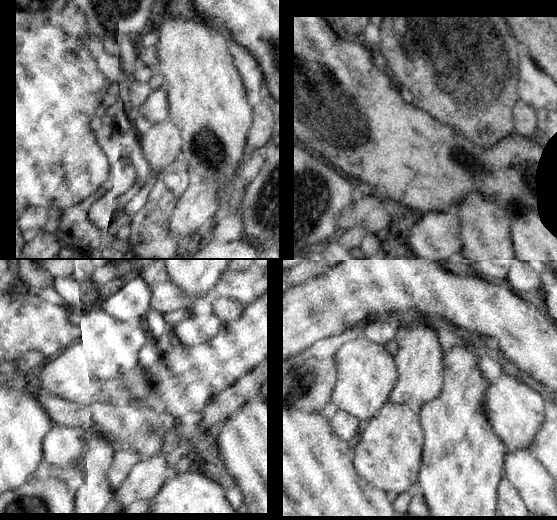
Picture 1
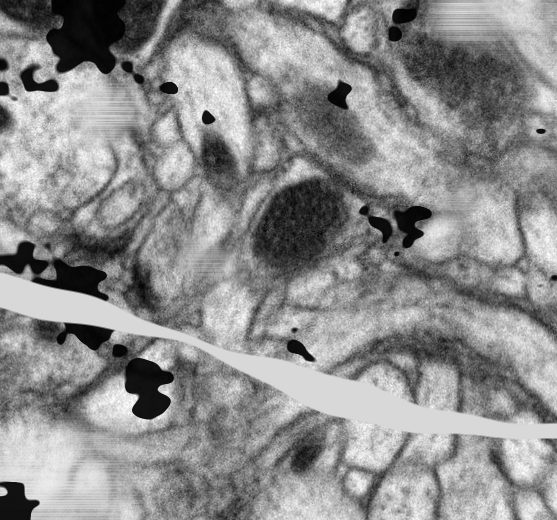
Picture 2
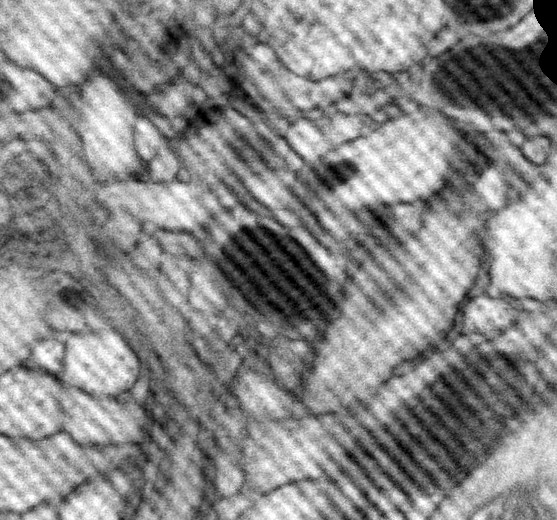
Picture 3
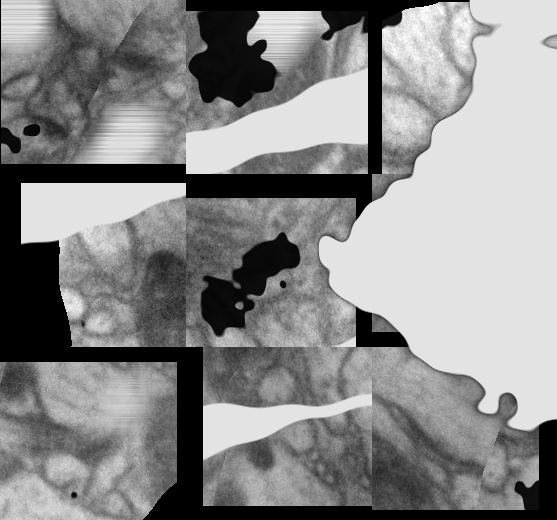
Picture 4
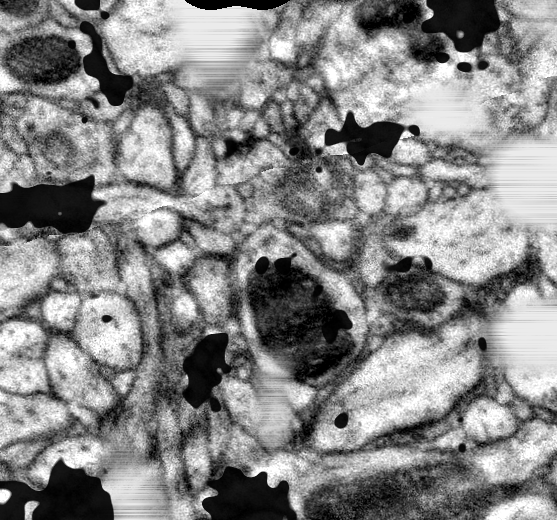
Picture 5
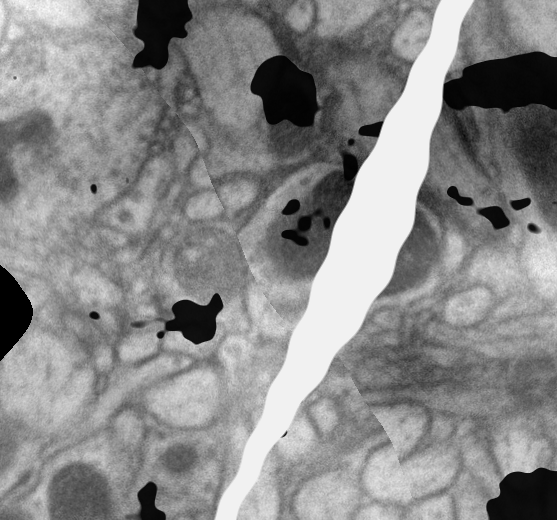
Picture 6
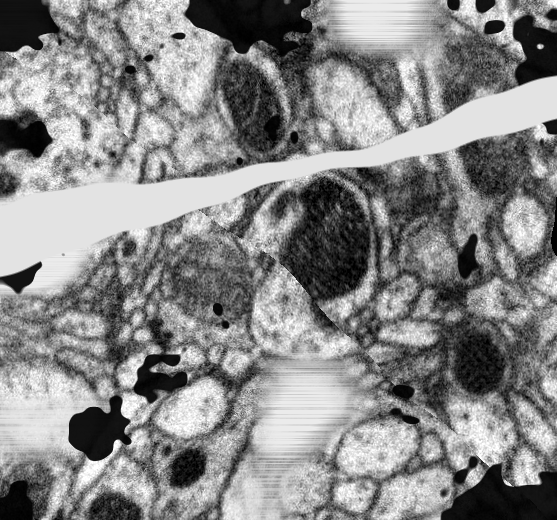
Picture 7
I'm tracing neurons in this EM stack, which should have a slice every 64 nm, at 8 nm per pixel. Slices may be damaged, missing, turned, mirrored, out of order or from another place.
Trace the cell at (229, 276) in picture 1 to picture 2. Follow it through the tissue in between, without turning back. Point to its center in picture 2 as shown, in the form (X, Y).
(289, 323)

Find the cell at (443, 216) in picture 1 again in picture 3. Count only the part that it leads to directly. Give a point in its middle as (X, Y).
(260, 401)

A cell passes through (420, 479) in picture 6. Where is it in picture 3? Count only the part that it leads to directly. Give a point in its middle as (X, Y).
(93, 423)

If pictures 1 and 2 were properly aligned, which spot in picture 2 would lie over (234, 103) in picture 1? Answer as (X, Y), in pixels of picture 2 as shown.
(243, 124)

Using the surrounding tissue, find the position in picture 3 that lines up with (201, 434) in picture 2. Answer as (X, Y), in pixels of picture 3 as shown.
(86, 194)

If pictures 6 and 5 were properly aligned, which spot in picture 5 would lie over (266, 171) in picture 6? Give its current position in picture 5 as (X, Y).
(361, 271)

